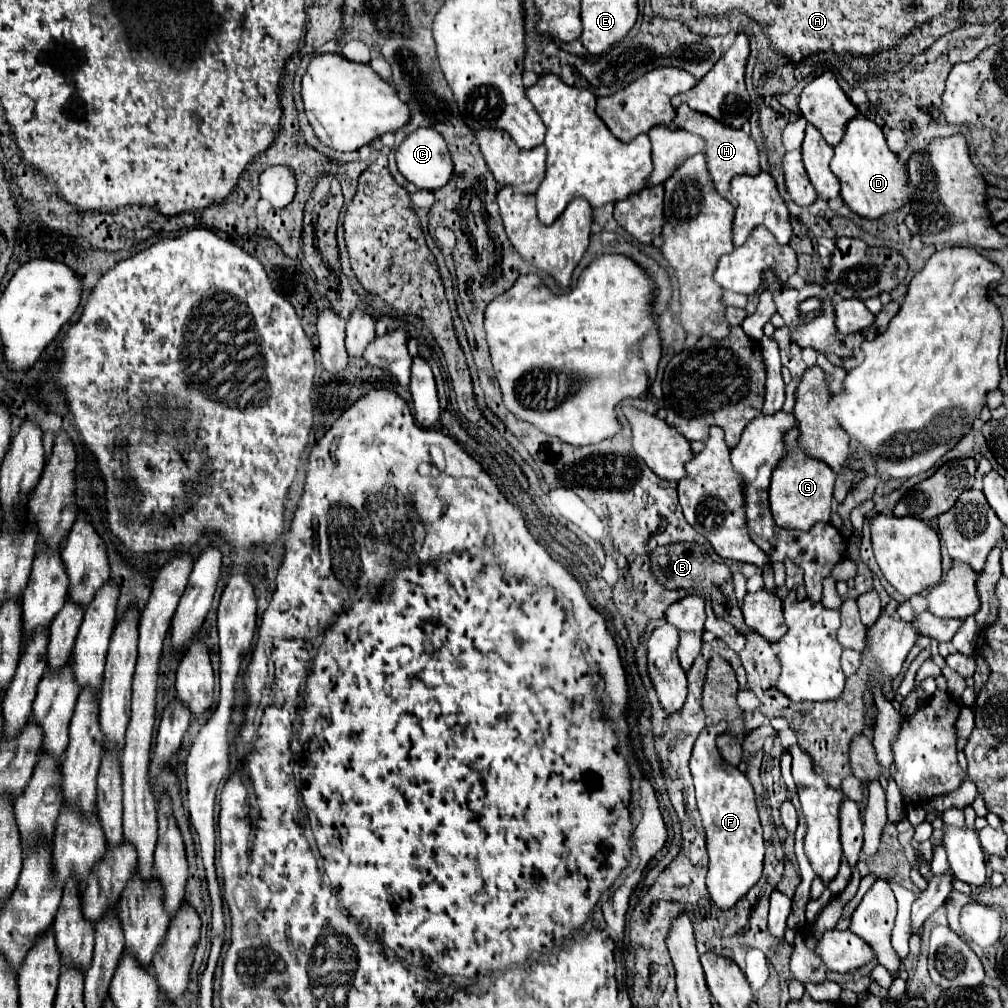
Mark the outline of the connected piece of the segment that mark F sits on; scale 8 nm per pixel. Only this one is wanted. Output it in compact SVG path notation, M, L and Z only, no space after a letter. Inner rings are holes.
M726 722L706 726L700 732L692 750L690 770L696 786L696 804L706 830L706 848L710 856L706 886L712 902L718 908L728 910L760 880L764 840L750 780L738 768L732 770L732 766L724 762L716 748L716 738L722 732L726 732Z

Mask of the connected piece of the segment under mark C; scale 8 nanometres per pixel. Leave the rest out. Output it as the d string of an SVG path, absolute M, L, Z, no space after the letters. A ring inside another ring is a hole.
M416 128L414 132L410 132L402 140L402 144L396 148L396 164L398 164L400 174L408 182L412 182L416 188L424 188L424 190L442 188L452 176L450 152L444 144L444 138L432 128Z

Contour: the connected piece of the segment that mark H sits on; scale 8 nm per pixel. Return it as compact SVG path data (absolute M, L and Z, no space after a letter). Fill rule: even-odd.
M682 104L678 110L676 110L676 118L678 118L678 126L690 134L696 134L700 136L704 142L706 142L706 148L704 148L704 156L706 156L706 166L708 166L708 172L714 180L714 186L716 186L716 192L722 196L722 198L728 198L730 200L730 180L738 174L758 174L760 172L760 164L758 164L758 152L756 152L756 144L752 142L752 138L748 134L744 134L742 130L734 130L734 128L728 128L724 124L718 124L716 120L712 120L708 114L700 114L700 112L694 112L690 110L686 104Z

